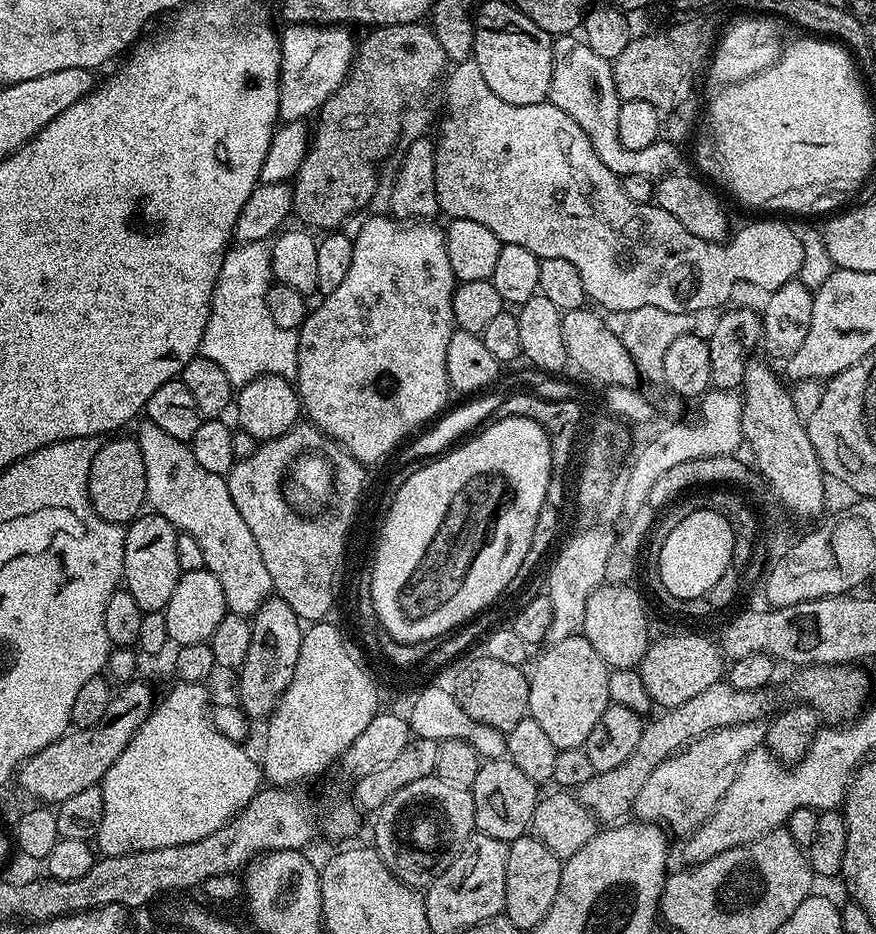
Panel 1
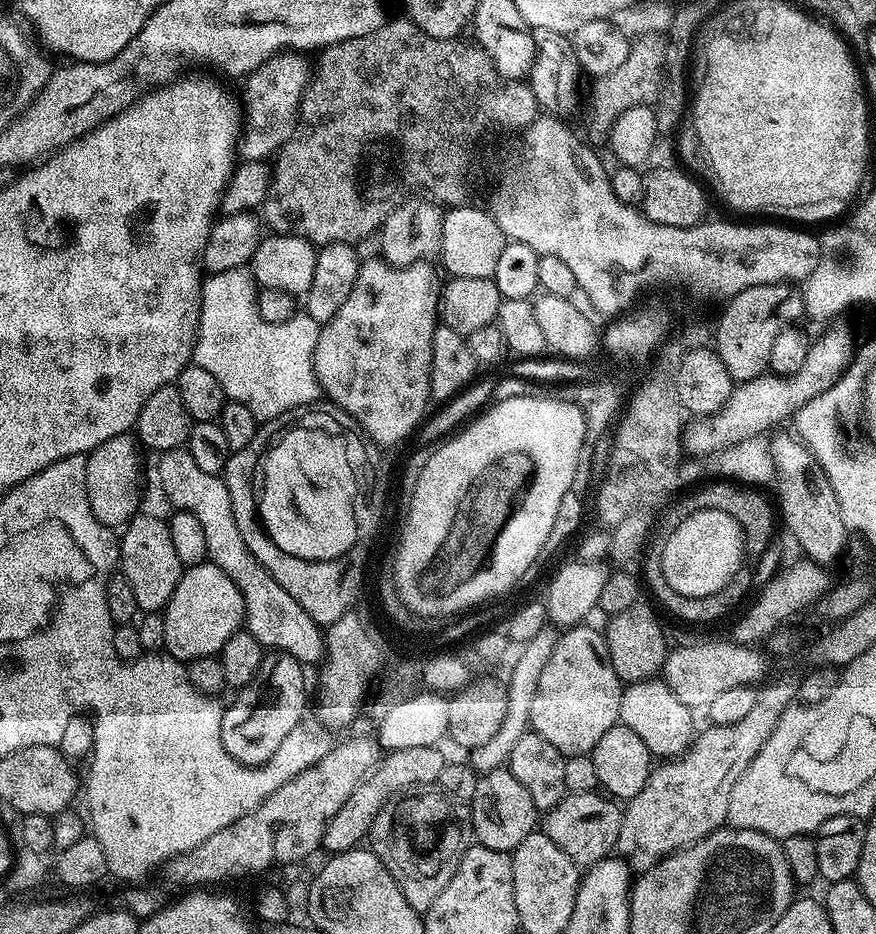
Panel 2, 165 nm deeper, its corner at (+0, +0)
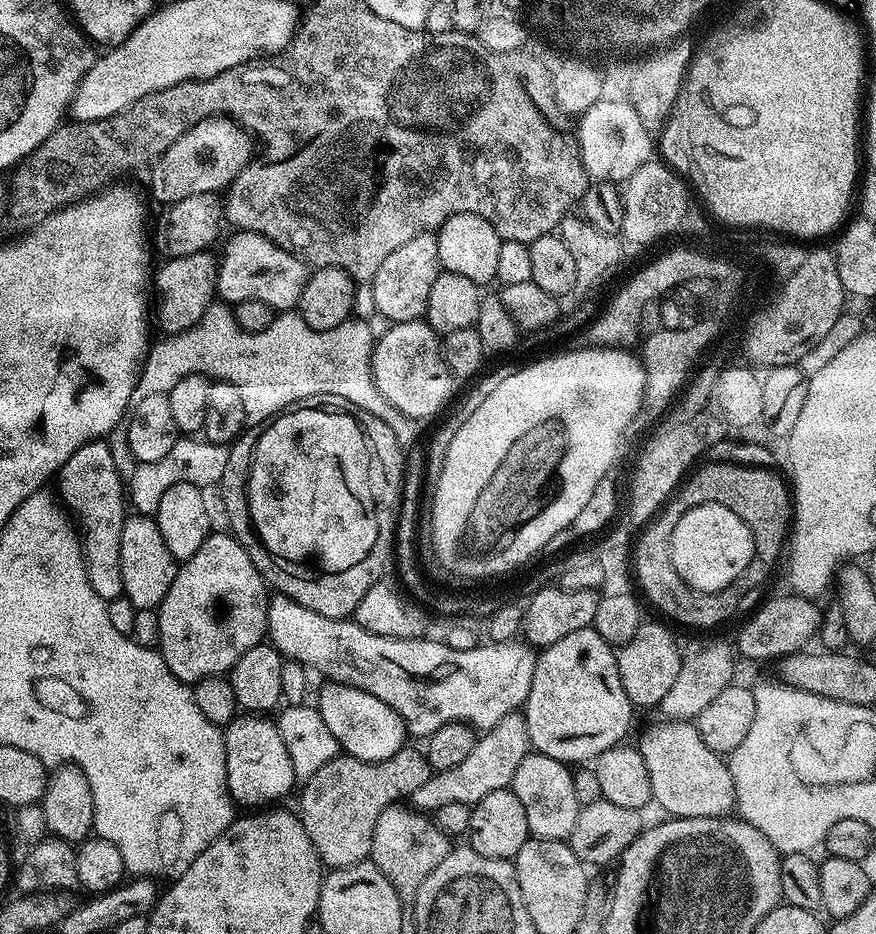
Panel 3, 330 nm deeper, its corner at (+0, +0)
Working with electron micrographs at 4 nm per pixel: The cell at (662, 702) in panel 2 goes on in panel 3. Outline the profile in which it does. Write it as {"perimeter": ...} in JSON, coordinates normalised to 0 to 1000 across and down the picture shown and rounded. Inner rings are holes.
{"perimeter":[[[761,769],[755,772],[755,775],[742,776],[728,793],[733,812],[737,812],[737,824],[742,824],[745,858],[750,862],[753,860],[767,876],[801,876],[834,870],[840,847],[828,810],[801,794],[801,786],[797,786],[793,774]]]}

